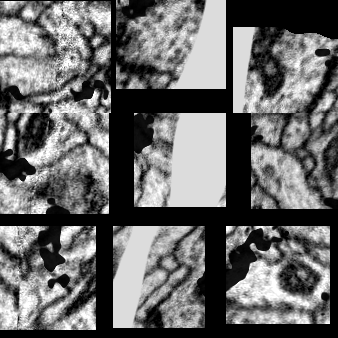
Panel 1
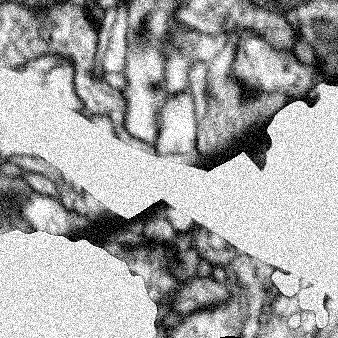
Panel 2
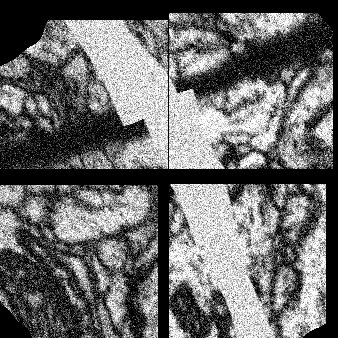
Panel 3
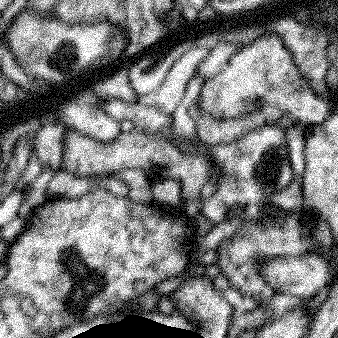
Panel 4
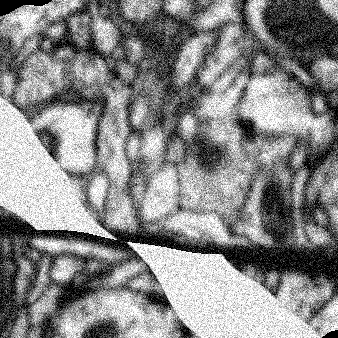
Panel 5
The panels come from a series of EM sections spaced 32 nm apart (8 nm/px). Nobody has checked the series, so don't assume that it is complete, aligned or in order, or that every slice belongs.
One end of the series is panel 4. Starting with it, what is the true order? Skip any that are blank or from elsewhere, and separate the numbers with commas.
4, 1, 2, 3, 5

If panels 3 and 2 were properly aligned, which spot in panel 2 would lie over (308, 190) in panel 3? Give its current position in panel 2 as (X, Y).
(217, 279)

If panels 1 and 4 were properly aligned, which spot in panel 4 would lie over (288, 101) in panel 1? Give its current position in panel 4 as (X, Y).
(46, 234)

